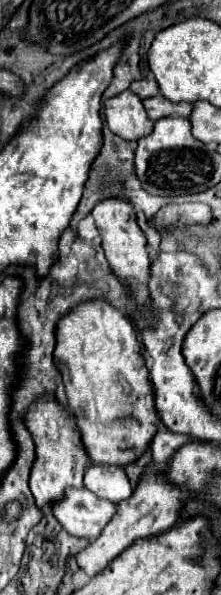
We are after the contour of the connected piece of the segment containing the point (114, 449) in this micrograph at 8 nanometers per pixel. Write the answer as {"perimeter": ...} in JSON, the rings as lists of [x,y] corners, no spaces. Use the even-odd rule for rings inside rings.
{"perimeter":[[[90,299],[74,307],[68,315],[64,315],[56,325],[56,349],[54,361],[62,375],[62,383],[66,387],[68,407],[78,417],[80,433],[88,457],[92,463],[108,463],[108,465],[128,465],[134,463],[152,443],[156,435],[158,413],[154,407],[154,387],[150,383],[150,373],[140,353],[138,333],[134,323],[116,307],[106,303],[104,299]]]}

